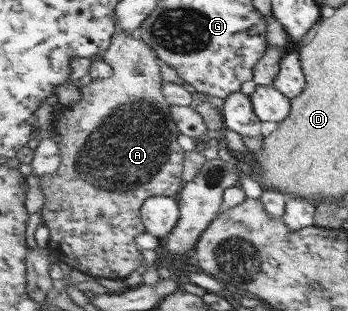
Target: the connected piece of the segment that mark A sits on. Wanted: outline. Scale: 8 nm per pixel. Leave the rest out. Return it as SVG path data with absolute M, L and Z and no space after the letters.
M117 31L114 34L111 46L101 58L114 68L114 75L107 79L95 79L86 87L81 87L82 99L76 105L64 106L56 113L52 113L53 127L57 130L57 134L61 136L59 141L61 166L58 168L57 174L52 173L52 175L44 175L44 177L39 178L39 188L44 198L38 216L43 220L43 224L50 229L50 243L48 243L46 249L50 249L62 262L95 278L128 278L136 270L143 270L148 264L142 254L138 252L140 247L136 243L136 237L147 232L142 216L144 202L151 197L168 196L172 198L174 195L179 195L180 189L183 189L186 182L183 178L186 152L180 148L180 143L178 143L178 135L181 131L171 116L172 105L168 103L167 96L163 92L165 82L163 81L162 62L152 44L146 43L136 35L129 35L125 31Z

